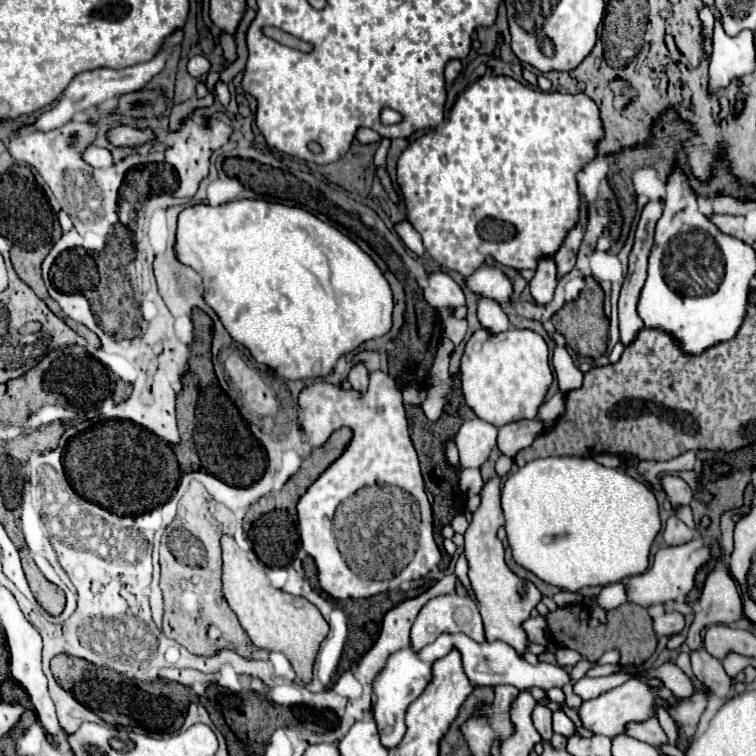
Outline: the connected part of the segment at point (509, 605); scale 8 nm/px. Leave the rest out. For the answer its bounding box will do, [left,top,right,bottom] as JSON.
[464,478,542,654]

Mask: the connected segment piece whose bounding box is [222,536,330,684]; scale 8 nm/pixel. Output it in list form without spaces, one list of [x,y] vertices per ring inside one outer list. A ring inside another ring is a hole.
[[[230,536],[222,538],[222,552],[224,552],[224,580],[222,580],[224,596],[230,608],[236,612],[242,628],[248,632],[250,640],[258,648],[268,652],[282,652],[290,660],[298,680],[302,680],[304,684],[310,684],[312,666],[314,666],[318,648],[330,632],[328,622],[324,620],[320,610],[308,600],[274,588],[268,572],[258,570],[248,560],[246,552],[242,552],[236,546],[234,538]]]

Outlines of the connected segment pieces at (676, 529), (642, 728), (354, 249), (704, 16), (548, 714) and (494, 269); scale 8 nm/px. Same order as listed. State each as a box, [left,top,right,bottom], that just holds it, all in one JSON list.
[[664,516,694,546],[628,718,668,746],[176,200,392,380],[700,12,714,56],[532,702,552,740],[466,264,514,306]]

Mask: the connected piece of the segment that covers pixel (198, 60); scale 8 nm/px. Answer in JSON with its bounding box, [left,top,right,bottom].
[187,55,210,79]

